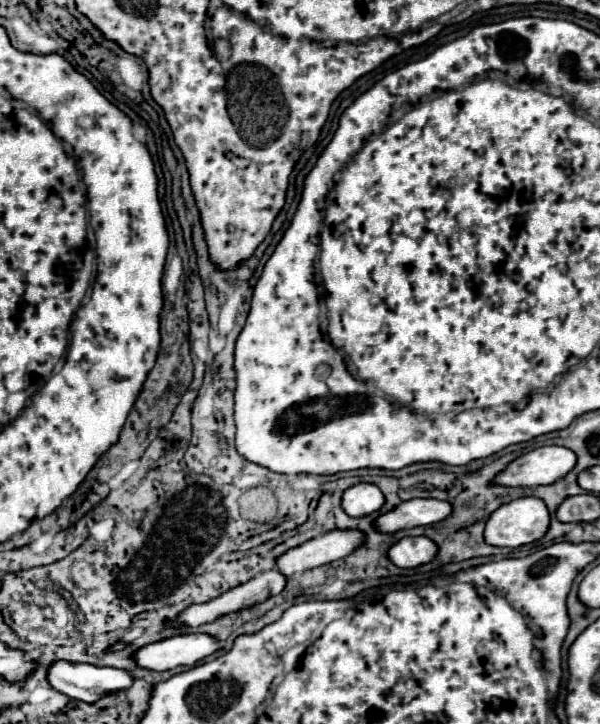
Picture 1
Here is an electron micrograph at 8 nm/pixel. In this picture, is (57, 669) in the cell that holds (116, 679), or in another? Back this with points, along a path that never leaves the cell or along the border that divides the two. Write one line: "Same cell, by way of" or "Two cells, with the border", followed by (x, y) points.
Same cell, by way of (87, 676)

